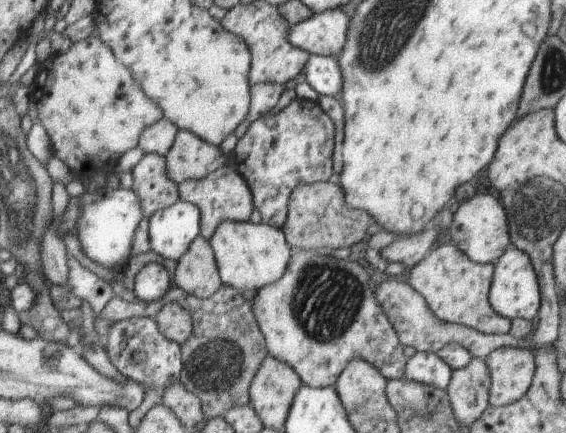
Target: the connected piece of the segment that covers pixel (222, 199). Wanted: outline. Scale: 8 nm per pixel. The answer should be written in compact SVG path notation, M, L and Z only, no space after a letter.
M225 165L201 180L186 180L180 184L180 200L191 201L200 206L202 212L201 235L208 241L224 220L245 222L251 212L251 194L248 181L236 166Z

